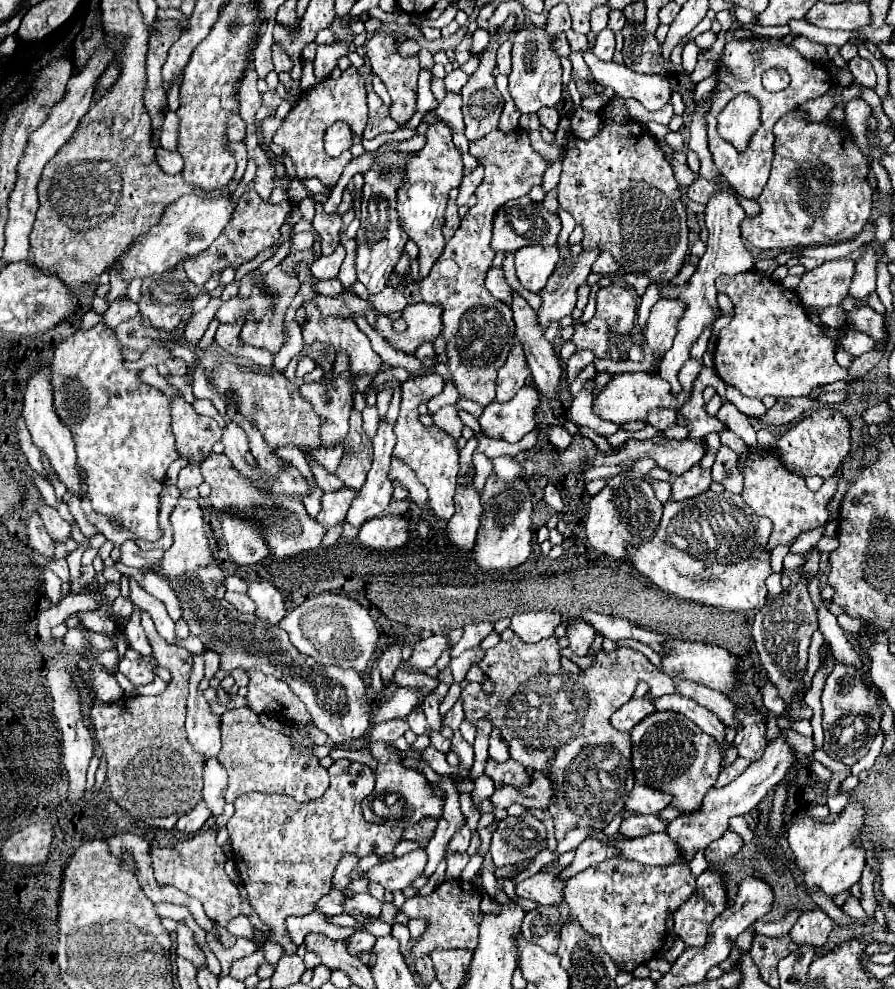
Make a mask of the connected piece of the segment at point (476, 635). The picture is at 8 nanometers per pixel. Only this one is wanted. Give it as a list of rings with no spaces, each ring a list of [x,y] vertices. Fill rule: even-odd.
[[[475,623],[475,625],[467,625],[465,631],[463,631],[463,637],[451,647],[451,659],[455,659],[457,655],[461,655],[463,651],[467,649],[473,649],[477,647],[489,633],[493,631],[493,625],[491,623]]]

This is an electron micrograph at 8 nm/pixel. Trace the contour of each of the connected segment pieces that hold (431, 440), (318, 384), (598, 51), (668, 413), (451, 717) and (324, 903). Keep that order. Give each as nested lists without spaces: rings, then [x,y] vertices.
[[[423,375],[423,377],[409,379],[409,381],[401,383],[401,411],[399,411],[399,417],[395,423],[397,443],[393,449],[393,457],[399,459],[401,463],[405,463],[407,467],[411,467],[415,477],[429,491],[431,511],[441,521],[449,521],[451,515],[455,513],[453,495],[455,495],[455,479],[457,479],[457,471],[459,471],[457,441],[449,433],[445,433],[443,429],[425,427],[419,421],[419,405],[423,405],[429,399],[433,399],[435,395],[439,395],[443,391],[443,385],[445,385],[443,377],[439,377],[439,375]]]
[[[339,353],[329,377],[319,379],[315,383],[305,383],[299,389],[301,389],[303,397],[307,397],[307,401],[311,401],[311,407],[315,409],[315,413],[319,413],[319,417],[323,417],[321,445],[323,447],[333,447],[333,445],[343,443],[347,433],[349,433],[349,411],[353,407],[353,391],[355,391],[351,387],[351,373],[349,373],[347,357],[343,353]]]
[[[603,29],[597,35],[597,43],[593,47],[593,53],[597,57],[601,57],[603,61],[611,61],[613,59],[613,53],[615,53],[615,37],[613,37],[613,31],[611,29]]]
[[[655,409],[647,415],[647,423],[659,431],[665,431],[667,427],[677,425],[677,415],[673,415],[673,409]]]
[[[461,697],[453,705],[452,709],[443,718],[444,724],[451,728],[453,731],[459,729],[462,721],[464,720],[464,710],[462,706]]]
[[[332,889],[330,894],[322,897],[315,906],[315,910],[321,911],[327,916],[341,915],[344,913],[343,903],[346,897],[341,891]]]

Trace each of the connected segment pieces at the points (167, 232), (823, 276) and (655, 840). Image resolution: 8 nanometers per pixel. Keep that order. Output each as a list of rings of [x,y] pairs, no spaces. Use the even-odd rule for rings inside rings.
[[[183,195],[175,203],[171,203],[165,211],[161,221],[149,229],[149,233],[137,239],[127,253],[123,253],[115,263],[119,273],[133,281],[135,277],[149,277],[155,273],[163,273],[183,261],[185,255],[197,255],[207,249],[227,225],[235,203],[229,201],[229,195],[221,195],[209,201],[203,201],[199,195]]]
[[[851,259],[825,261],[813,271],[805,271],[797,293],[805,307],[839,307],[849,295],[849,285],[853,277]]]
[[[649,833],[637,839],[613,841],[609,845],[619,849],[619,857],[639,861],[643,865],[671,865],[683,861],[677,845],[671,841],[671,837],[667,837],[667,833]]]

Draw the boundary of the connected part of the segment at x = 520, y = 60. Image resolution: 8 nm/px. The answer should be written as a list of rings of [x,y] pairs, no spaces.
[[[533,23],[513,35],[513,69],[509,73],[509,95],[515,101],[515,107],[527,115],[535,113],[541,107],[553,107],[561,99],[561,63],[559,55],[551,51],[553,35],[547,35],[543,27]]]

